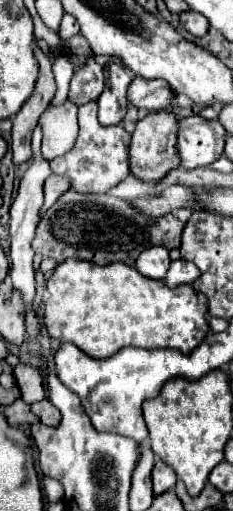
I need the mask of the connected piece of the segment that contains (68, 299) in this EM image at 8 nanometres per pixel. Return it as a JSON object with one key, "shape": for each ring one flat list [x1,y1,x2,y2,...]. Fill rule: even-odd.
{"shape":[[66,259,54,269,52,277,48,279,48,297,44,301,42,325,46,327,52,339,74,343,86,355,96,359,110,357,126,345,144,347,144,349,170,347,182,353,190,353,202,343,202,339,208,333,208,321,206,321,206,315,200,311,198,293,192,289,192,285,180,285,176,289,170,289,162,281,140,275,130,265,110,263,102,267,82,259]]}

